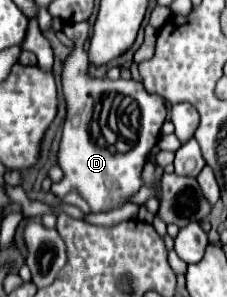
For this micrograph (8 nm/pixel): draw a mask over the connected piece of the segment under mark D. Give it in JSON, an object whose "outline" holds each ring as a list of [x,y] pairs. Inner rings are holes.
{"outline":[[[87,21],[65,25],[63,32],[74,42],[74,51],[66,59],[62,73],[68,115],[60,141],[58,165],[64,171],[64,179],[54,183],[50,193],[62,199],[68,191],[76,189],[88,201],[92,213],[110,211],[120,207],[126,197],[134,195],[144,185],[142,169],[150,149],[158,143],[160,127],[166,119],[166,105],[162,97],[146,93],[144,85],[138,81],[92,79],[88,75],[88,55],[84,53],[84,44],[90,37]],[[100,113],[106,113],[108,121],[102,119]],[[94,123],[98,133],[92,131]]]}

